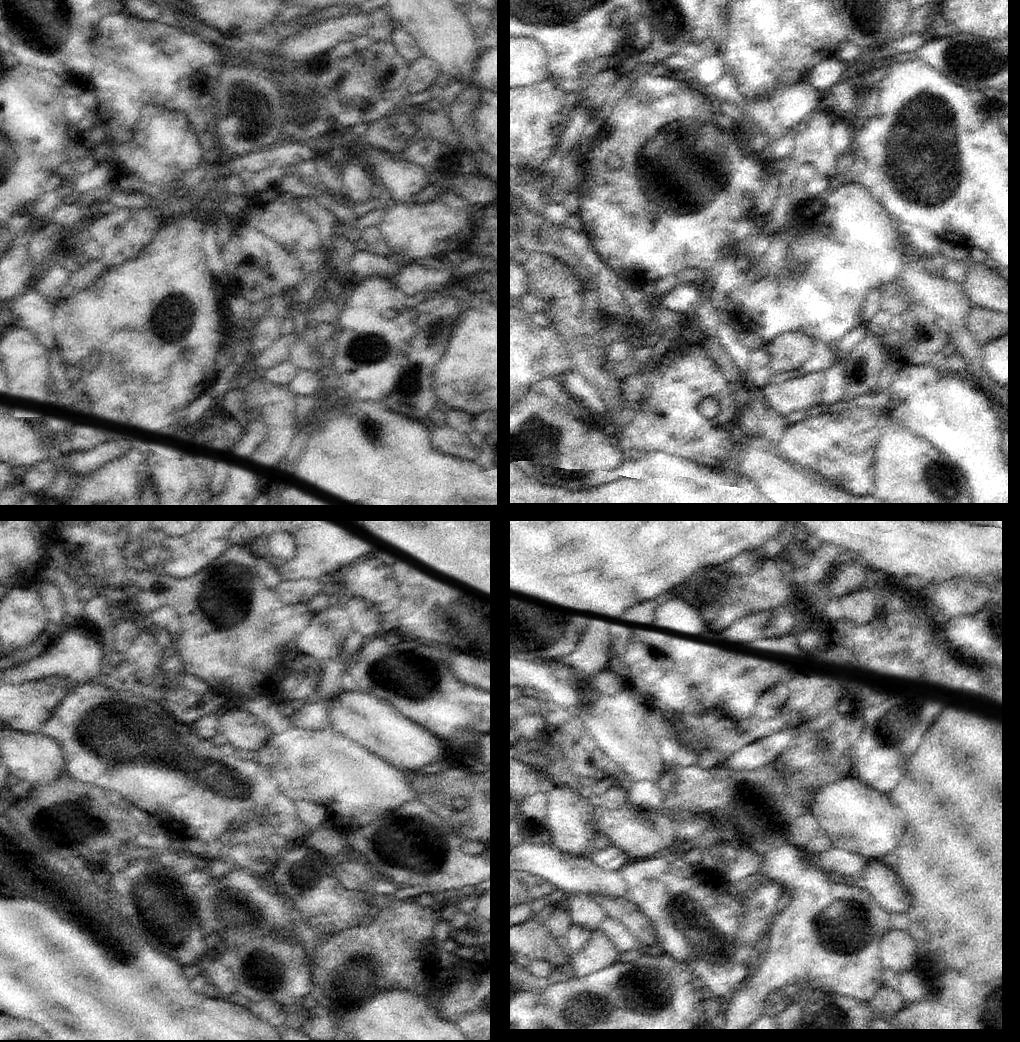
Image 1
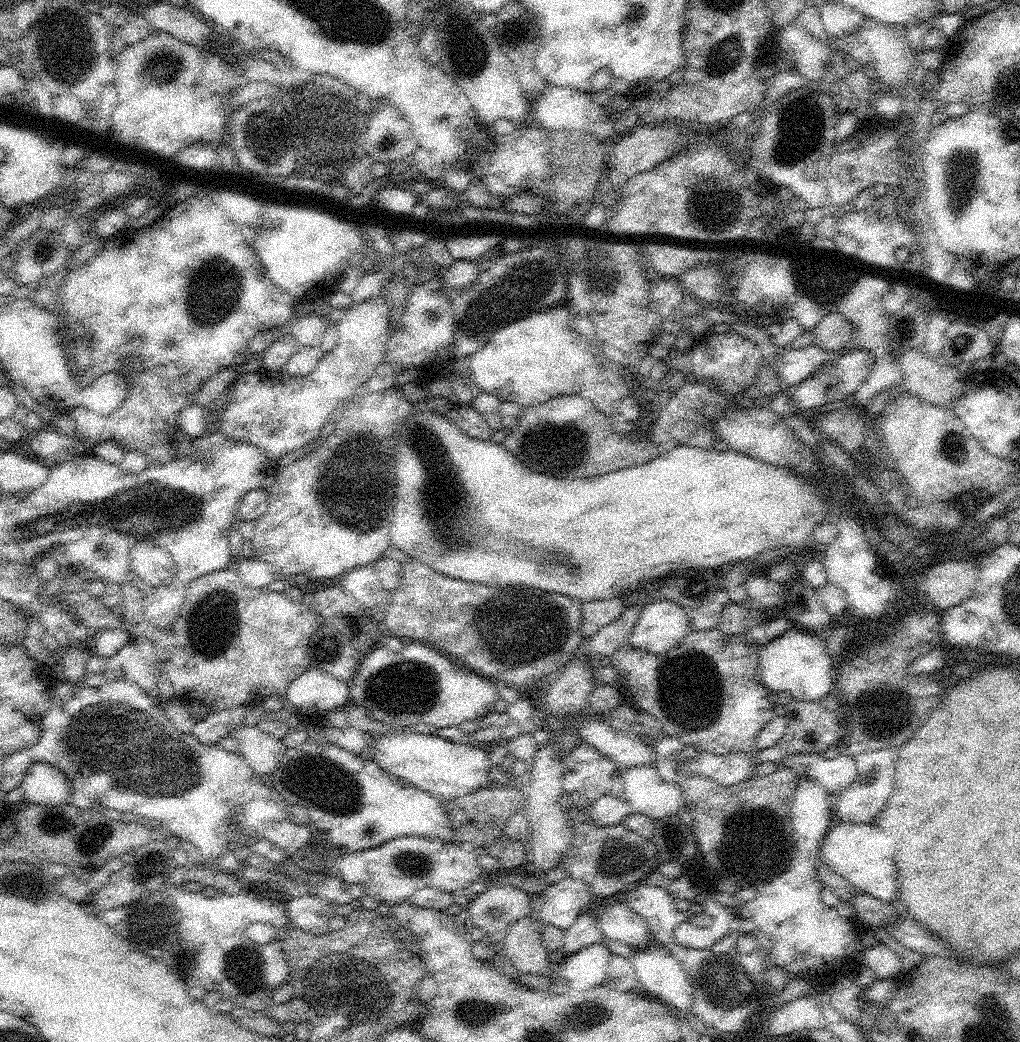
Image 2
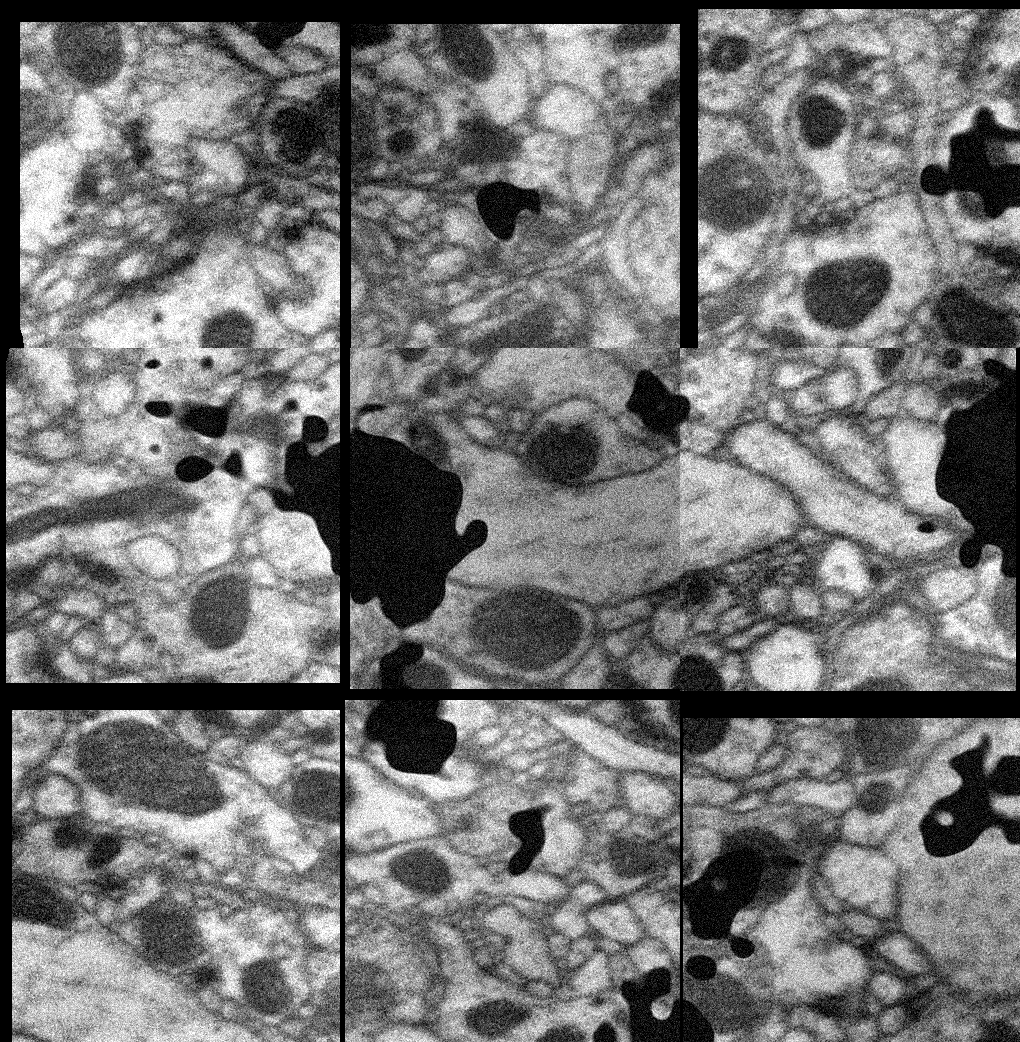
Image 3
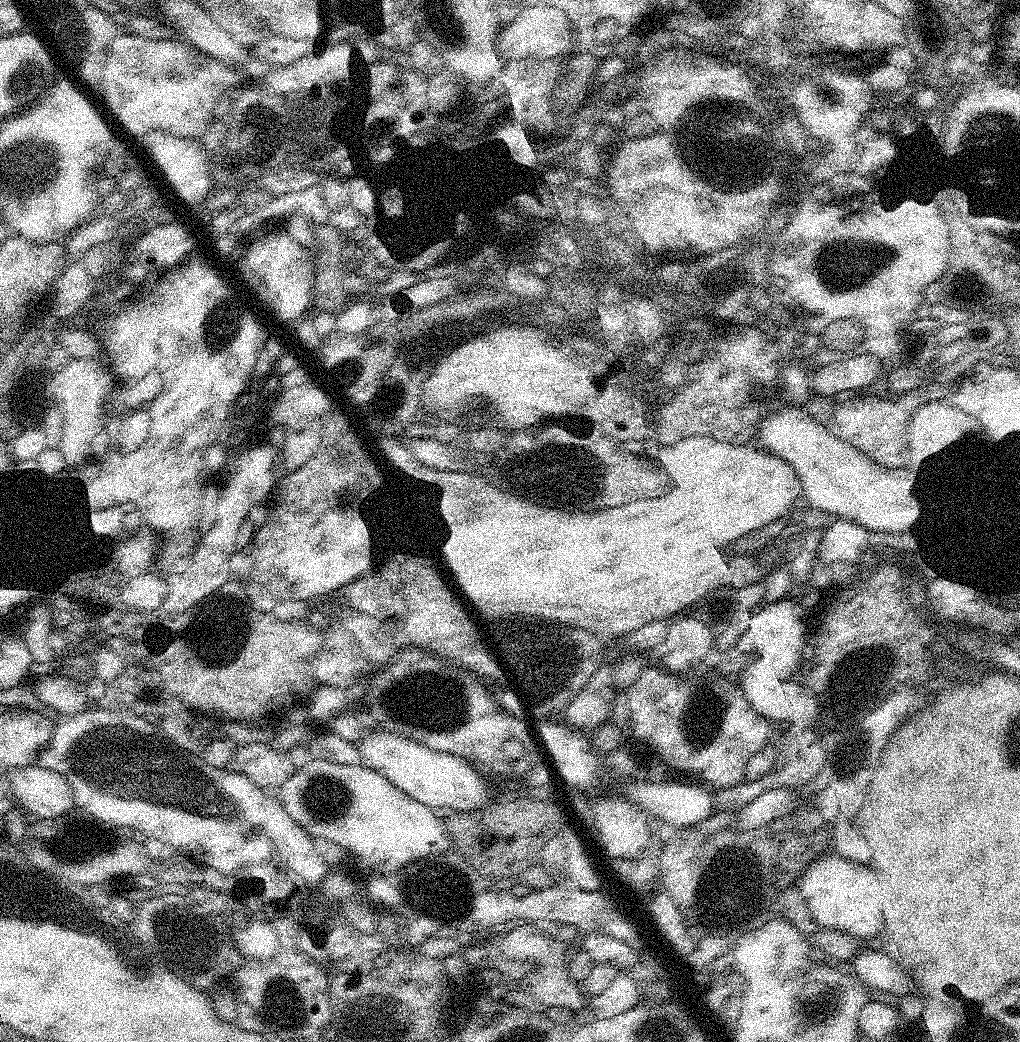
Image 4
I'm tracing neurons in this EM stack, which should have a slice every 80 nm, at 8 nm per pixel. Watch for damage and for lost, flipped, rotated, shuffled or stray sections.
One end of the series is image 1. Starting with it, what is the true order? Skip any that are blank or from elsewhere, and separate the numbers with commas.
1, 4, 3, 2

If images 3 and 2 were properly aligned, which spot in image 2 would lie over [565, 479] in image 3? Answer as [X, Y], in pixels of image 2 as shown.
[557, 473]

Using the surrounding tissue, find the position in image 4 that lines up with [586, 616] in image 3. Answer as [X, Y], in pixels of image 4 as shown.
[589, 644]

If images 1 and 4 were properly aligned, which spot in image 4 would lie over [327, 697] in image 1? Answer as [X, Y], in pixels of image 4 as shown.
[343, 726]

